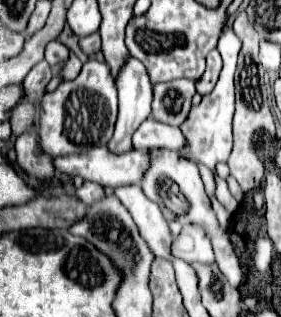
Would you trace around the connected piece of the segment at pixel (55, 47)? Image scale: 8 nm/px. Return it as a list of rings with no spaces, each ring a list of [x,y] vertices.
[[[59,41],[47,43],[47,47],[45,47],[45,61],[47,61],[51,67],[59,65],[59,63],[65,61],[67,57],[69,57],[69,49],[67,49],[63,43],[59,43]]]

